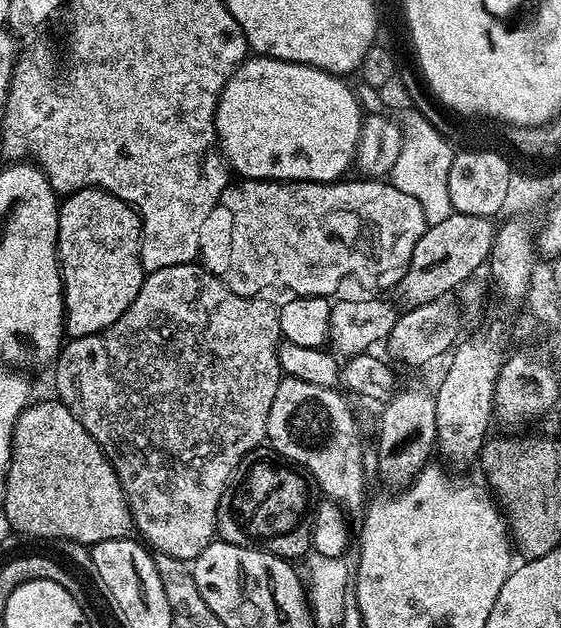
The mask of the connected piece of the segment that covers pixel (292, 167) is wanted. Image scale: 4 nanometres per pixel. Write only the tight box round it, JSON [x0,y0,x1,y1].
[215,56,365,182]

